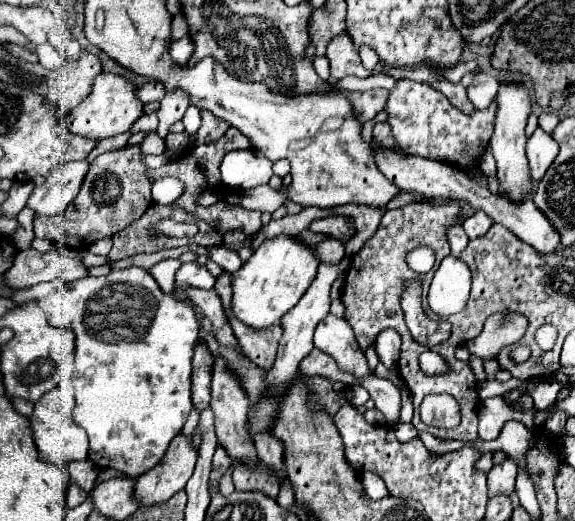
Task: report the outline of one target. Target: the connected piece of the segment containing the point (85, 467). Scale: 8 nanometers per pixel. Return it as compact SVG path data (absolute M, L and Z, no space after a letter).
M79 460L79 462L67 464L67 472L69 472L69 478L71 478L73 484L79 484L87 492L91 492L101 470L95 470L89 460Z

